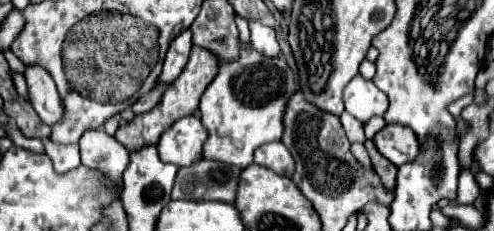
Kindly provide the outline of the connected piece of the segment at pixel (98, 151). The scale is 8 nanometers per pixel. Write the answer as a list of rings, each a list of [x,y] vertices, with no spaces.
[[[102,128],[88,130],[80,138],[80,158],[84,166],[102,170],[108,182],[114,184],[114,190],[122,184],[122,174],[128,166],[128,152],[122,150],[122,144],[108,136]]]

